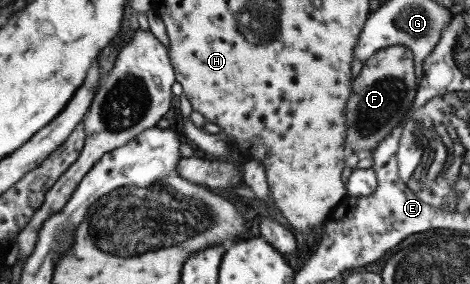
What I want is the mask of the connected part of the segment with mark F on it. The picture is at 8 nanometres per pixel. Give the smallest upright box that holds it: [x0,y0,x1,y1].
[344,45,416,154]

